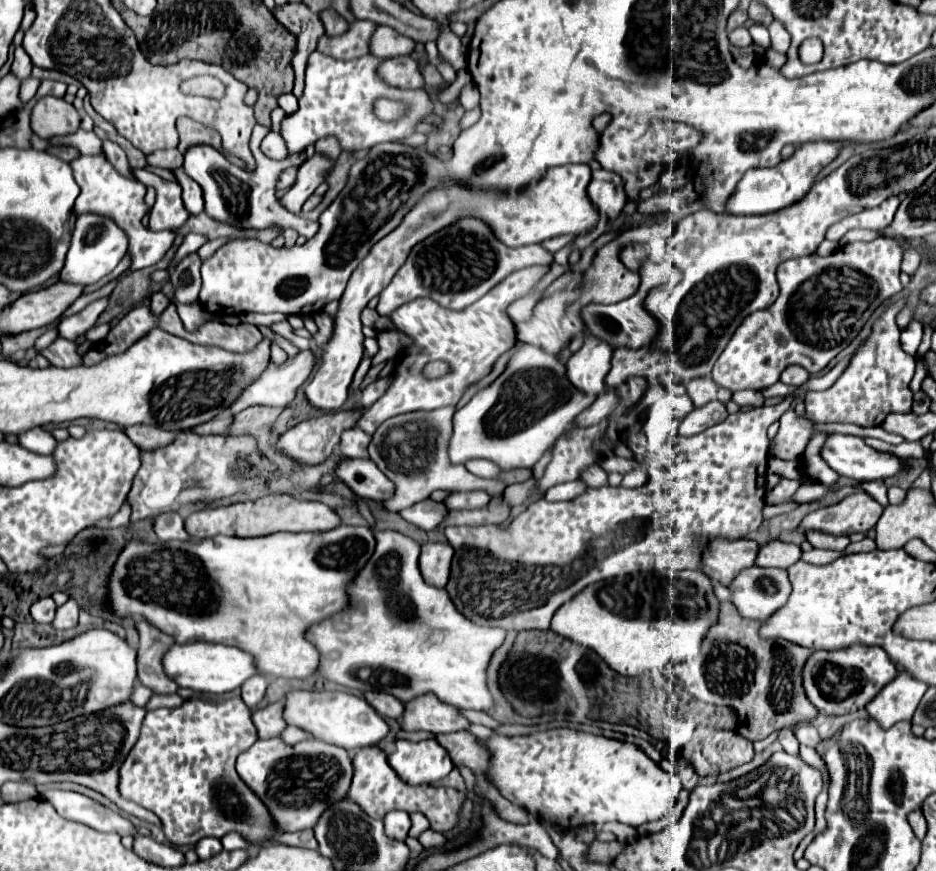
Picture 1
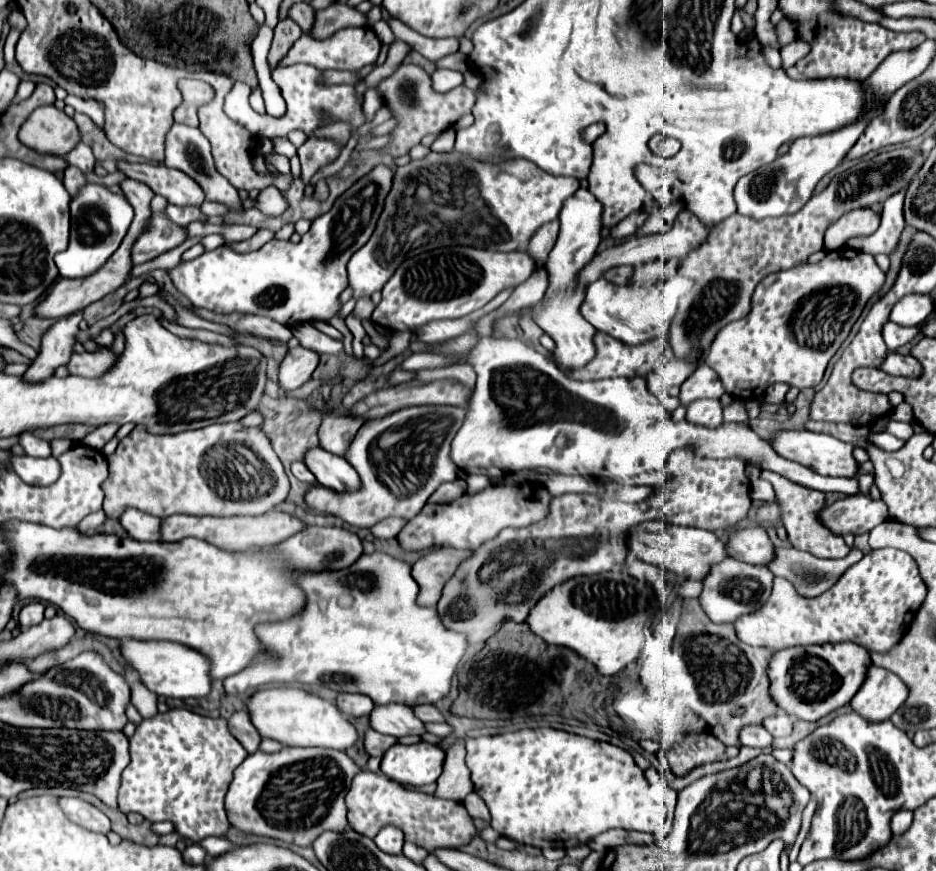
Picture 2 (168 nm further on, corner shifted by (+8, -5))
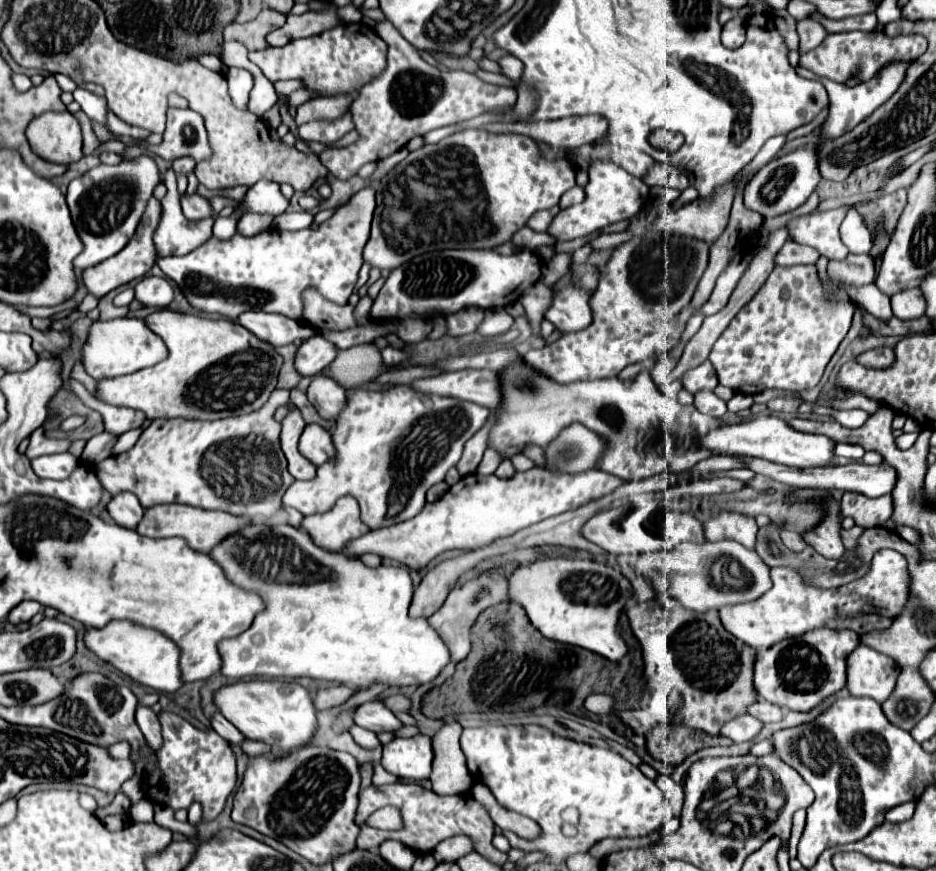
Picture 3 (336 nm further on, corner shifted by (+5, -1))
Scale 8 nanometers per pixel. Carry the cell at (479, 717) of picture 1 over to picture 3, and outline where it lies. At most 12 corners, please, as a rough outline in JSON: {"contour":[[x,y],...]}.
{"contour":[[404,695],[382,699],[392,711],[410,713],[412,701]]}

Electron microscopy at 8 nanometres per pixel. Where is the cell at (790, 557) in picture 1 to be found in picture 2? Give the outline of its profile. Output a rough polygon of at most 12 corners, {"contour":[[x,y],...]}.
{"contour":[[763,527],[735,529],[727,555],[753,565],[773,559]]}

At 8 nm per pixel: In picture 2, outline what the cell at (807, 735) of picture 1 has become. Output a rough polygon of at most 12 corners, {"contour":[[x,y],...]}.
{"contour":[[779,713],[763,719],[773,737],[791,733],[793,721]]}

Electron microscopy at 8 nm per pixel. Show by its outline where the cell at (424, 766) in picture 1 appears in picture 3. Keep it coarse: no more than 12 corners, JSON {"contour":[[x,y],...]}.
{"contour":[[396,737],[382,767],[400,779],[428,779],[432,739]]}

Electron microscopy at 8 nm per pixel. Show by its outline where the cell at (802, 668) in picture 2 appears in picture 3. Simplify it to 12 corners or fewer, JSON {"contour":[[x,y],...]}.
{"contour":[[854,631],[758,651],[758,697],[810,711],[846,687]]}

